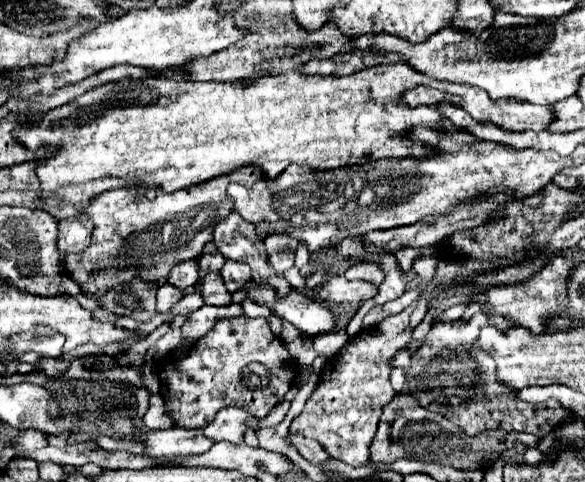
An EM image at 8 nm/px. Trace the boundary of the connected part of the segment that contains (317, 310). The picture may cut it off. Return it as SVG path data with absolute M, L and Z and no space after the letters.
M289 292L287 296L275 296L273 302L267 304L277 310L277 316L289 320L297 330L307 336L319 336L325 332L333 332L337 326L337 318L327 304L313 300L301 292Z

